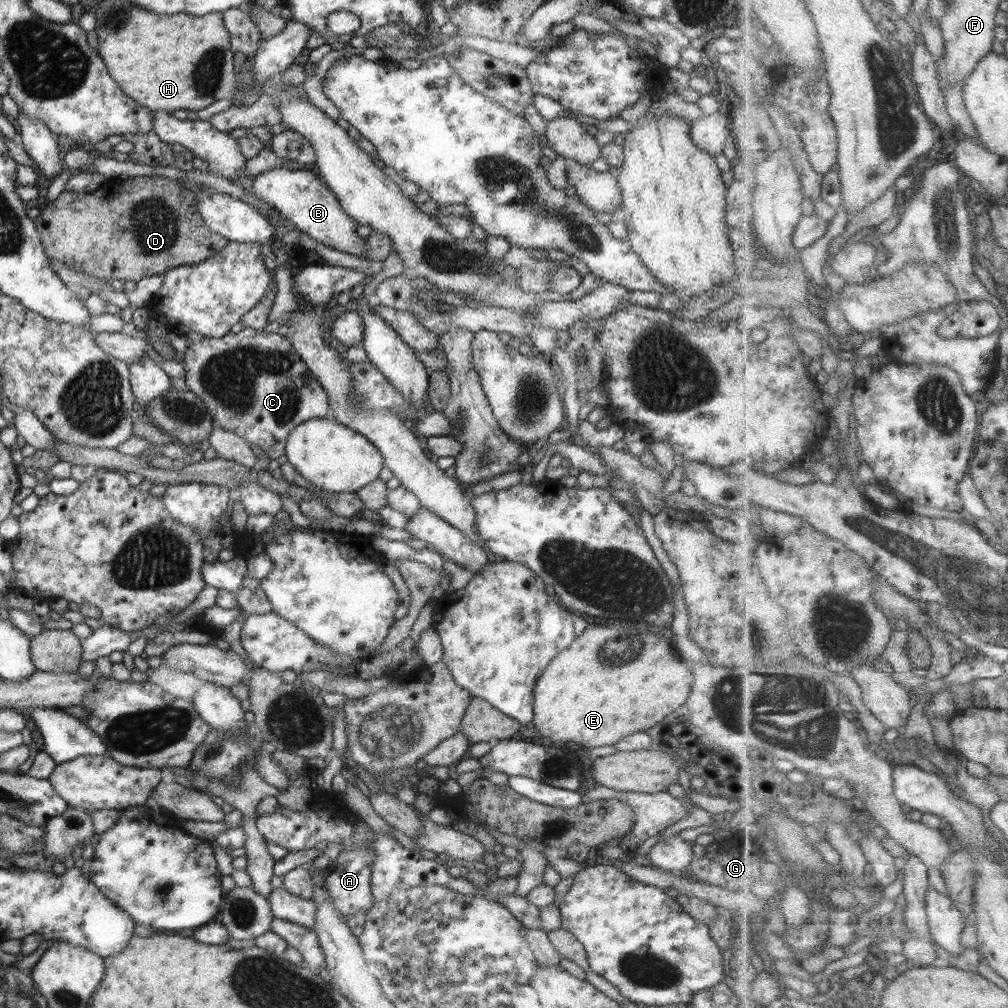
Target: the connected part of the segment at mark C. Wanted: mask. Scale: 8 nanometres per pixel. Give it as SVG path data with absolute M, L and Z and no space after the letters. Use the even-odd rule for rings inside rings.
M245 327L238 333L228 331L220 338L203 337L200 341L189 342L179 360L184 365L186 388L204 402L213 422L245 438L253 448L262 448L269 460L283 460L288 435L295 426L328 414L327 392L302 362L291 342L280 332Z

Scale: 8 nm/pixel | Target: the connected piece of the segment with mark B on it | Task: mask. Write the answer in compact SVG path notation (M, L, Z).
M284 167L268 170L254 178L250 192L274 207L288 222L294 223L298 231L318 243L351 255L364 257L366 254L366 239L356 233L357 222L342 210L340 201L326 187L314 168L288 170Z

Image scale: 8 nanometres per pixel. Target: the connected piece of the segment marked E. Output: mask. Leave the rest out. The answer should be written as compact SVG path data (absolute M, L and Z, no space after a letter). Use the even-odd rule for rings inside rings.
M622 618L603 621L602 625L590 624L569 648L562 650L548 664L533 690L534 718L531 722L540 736L568 747L612 746L636 732L653 728L664 716L686 702L694 680L688 664L674 650L664 650L664 638L658 638L658 634L651 633L648 627L644 620Z

